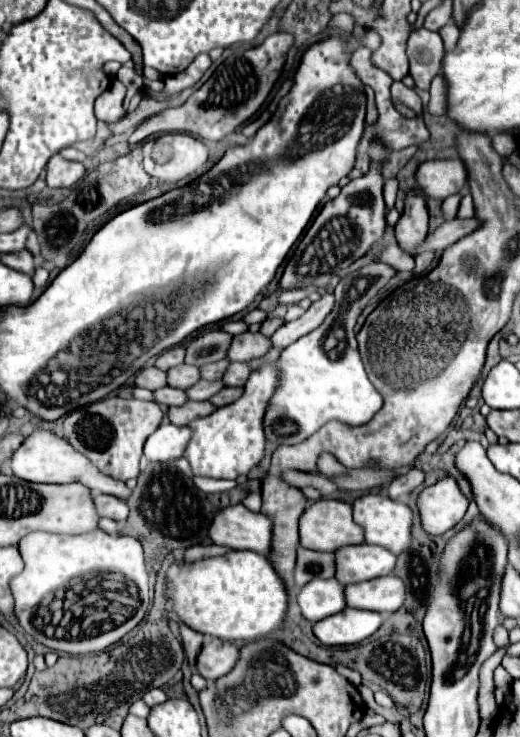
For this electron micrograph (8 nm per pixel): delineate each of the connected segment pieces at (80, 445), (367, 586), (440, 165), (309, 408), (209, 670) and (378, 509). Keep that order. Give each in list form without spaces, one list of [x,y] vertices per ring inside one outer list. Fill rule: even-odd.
[[[106,397],[68,413],[64,419],[64,437],[104,475],[118,481],[128,481],[132,477],[138,477],[138,463],[142,457],[144,441],[158,429],[162,417],[164,413],[154,401]]]
[[[386,575],[380,579],[370,579],[364,583],[354,583],[344,587],[344,599],[348,607],[368,609],[378,613],[398,611],[404,603],[404,583],[396,575]]]
[[[460,159],[424,161],[416,171],[418,191],[432,199],[446,199],[466,185],[466,167]]]
[[[368,263],[342,277],[334,289],[336,305],[324,323],[280,353],[276,361],[280,385],[270,399],[262,421],[268,441],[276,445],[296,445],[332,419],[340,419],[348,425],[364,425],[380,411],[382,397],[364,371],[354,325],[366,303],[394,275],[396,271],[384,263]]]
[[[210,639],[208,643],[202,645],[196,657],[196,669],[204,679],[212,681],[218,679],[220,675],[226,675],[236,665],[236,659],[238,659],[236,645],[222,639]]]
[[[366,493],[352,505],[354,521],[364,529],[364,543],[380,545],[394,555],[410,543],[412,511],[380,493]]]

